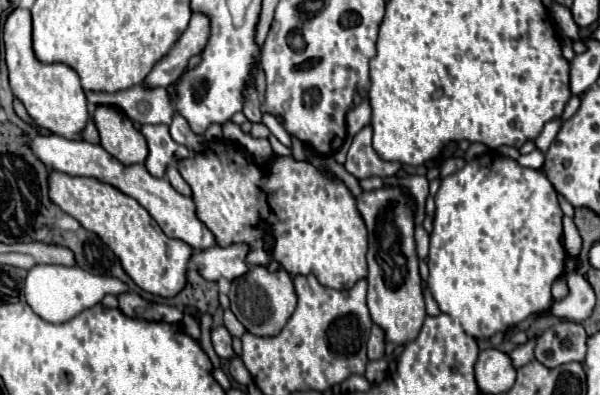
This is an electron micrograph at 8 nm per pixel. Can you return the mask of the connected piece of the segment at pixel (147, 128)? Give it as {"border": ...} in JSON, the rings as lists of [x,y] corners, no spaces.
{"border":[[[143,125],[141,133],[149,145],[145,167],[153,177],[163,177],[167,165],[189,157],[189,151],[171,139],[167,125]]]}

